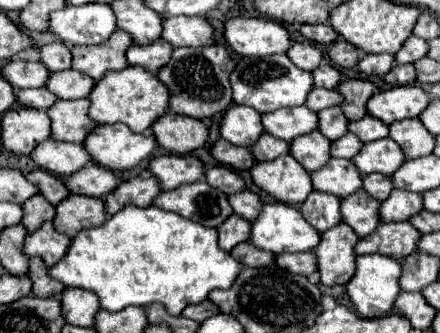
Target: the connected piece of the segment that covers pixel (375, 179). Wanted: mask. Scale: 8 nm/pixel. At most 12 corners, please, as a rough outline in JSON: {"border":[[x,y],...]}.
{"border":[[368,174],[364,190],[378,200],[386,200],[394,190],[386,174]]}

